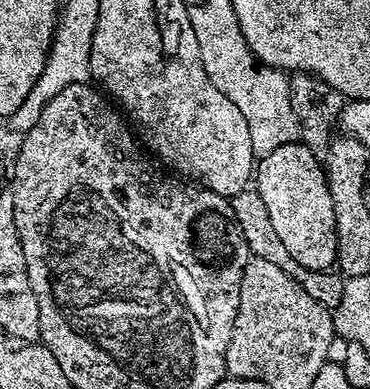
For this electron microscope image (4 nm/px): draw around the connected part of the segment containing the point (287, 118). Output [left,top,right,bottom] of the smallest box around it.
[214,55,298,158]

